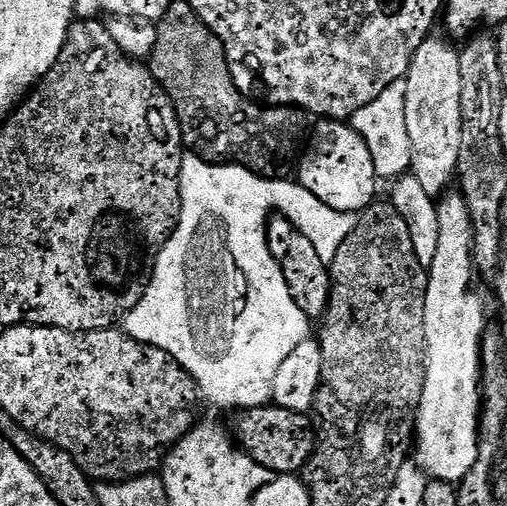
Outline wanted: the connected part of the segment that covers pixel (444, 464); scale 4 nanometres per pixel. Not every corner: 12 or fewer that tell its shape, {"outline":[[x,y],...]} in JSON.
{"outline":[[460,193],[437,202],[416,461],[477,459],[485,306]]}

